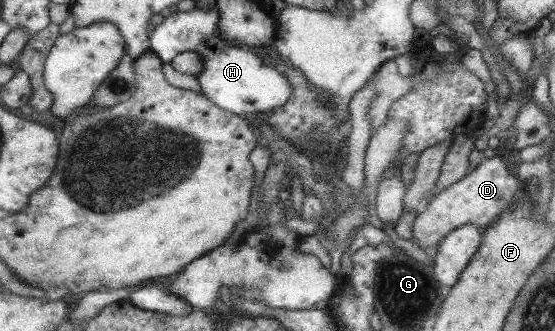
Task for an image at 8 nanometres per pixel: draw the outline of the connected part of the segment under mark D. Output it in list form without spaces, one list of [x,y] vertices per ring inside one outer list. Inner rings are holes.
[[[499,155],[484,157],[469,175],[437,193],[426,205],[426,209],[414,218],[411,234],[414,243],[424,250],[437,245],[438,241],[442,241],[458,227],[470,224],[481,230],[486,229],[498,219],[502,210],[513,204],[514,195],[521,187],[519,179],[510,175]]]

